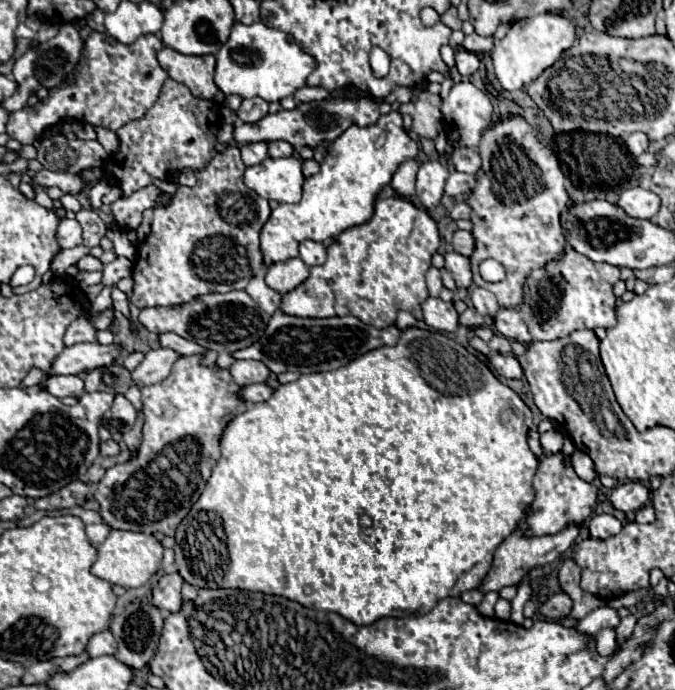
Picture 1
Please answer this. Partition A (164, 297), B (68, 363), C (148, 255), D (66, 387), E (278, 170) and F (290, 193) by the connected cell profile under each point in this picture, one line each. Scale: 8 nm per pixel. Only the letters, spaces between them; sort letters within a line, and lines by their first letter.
A C
B
D
E F

